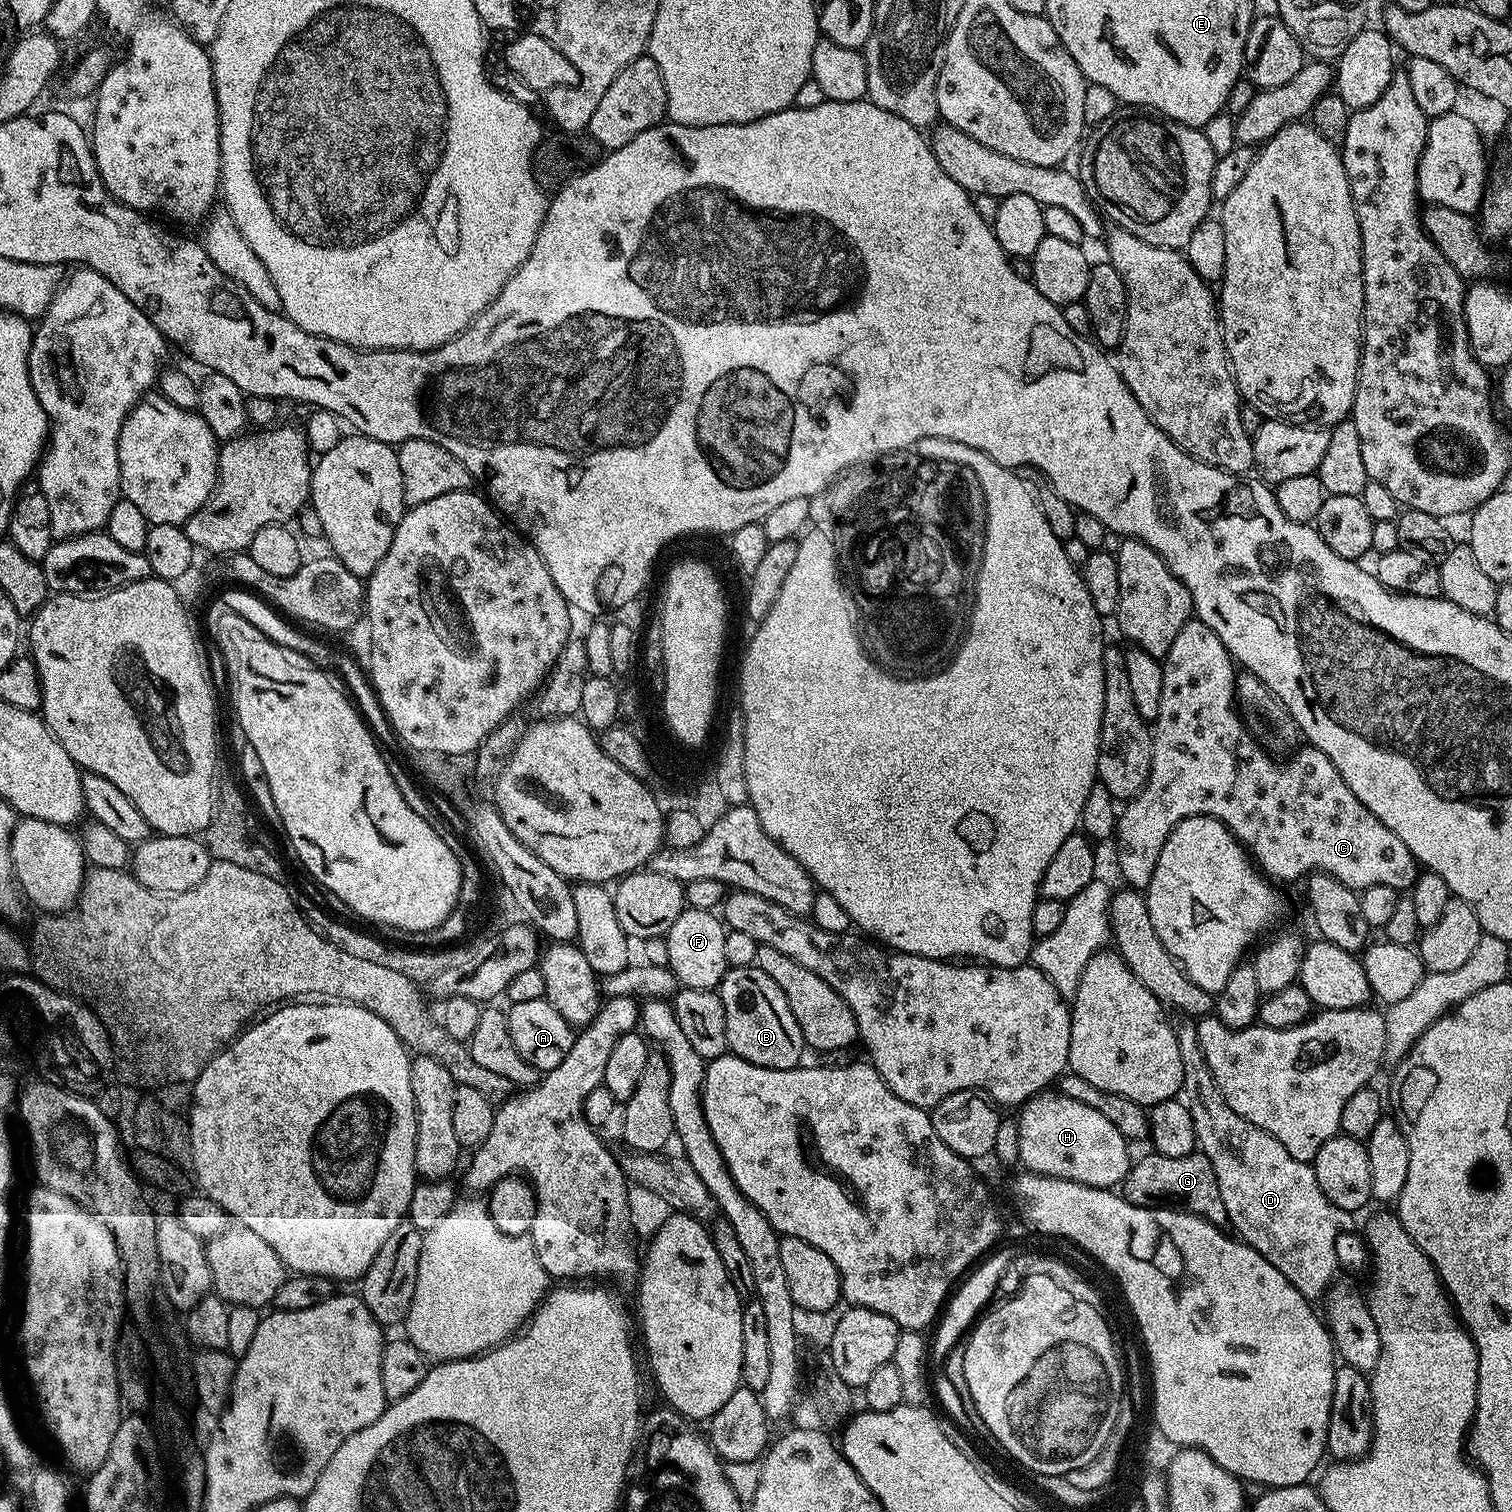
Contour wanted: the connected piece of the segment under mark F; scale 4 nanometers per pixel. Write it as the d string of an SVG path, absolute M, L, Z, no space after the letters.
M685 907L684 912L678 914L666 939L670 946L670 962L667 967L676 976L680 988L719 989L720 980L730 967L726 958L727 937L726 925L715 911Z

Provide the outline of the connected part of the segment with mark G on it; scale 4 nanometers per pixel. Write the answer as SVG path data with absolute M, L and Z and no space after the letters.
M1199 1150L1182 1158L1151 1155L1137 1159L1124 1175L1122 1195L1126 1202L1143 1208L1179 1208L1202 1217L1215 1228L1224 1228L1228 1224L1226 1206L1222 1203L1222 1190L1218 1190L1218 1178L1214 1178L1214 1166L1210 1166L1210 1158L1206 1158Z

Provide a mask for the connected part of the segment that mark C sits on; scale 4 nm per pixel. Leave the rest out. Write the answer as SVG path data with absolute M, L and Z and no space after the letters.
M1195 618L1187 620L1182 626L1182 630L1178 630L1178 638L1174 638L1174 643L1170 645L1168 653L1162 657L1162 663L1164 666L1162 670L1162 703L1158 705L1158 718L1154 722L1152 733L1152 765L1148 781L1134 800L1127 801L1119 809L1116 818L1114 839L1118 852L1118 866L1121 867L1121 881L1129 889L1147 890L1150 886L1150 878L1154 878L1154 866L1158 866L1158 854L1162 854L1162 846L1166 846L1166 838L1170 838L1170 830L1174 830L1174 826L1178 826L1178 822L1191 816L1213 816L1214 819L1224 823L1234 833L1236 839L1247 848L1248 855L1252 857L1256 867L1272 882L1296 880L1299 876L1304 878L1314 872L1325 872L1338 878L1338 882L1342 882L1347 888L1357 890L1363 890L1370 886L1390 886L1397 890L1411 889L1418 875L1418 861L1410 854L1406 842L1402 842L1398 838L1398 834L1386 830L1386 826L1382 826L1382 822L1378 822L1378 818L1374 818L1374 814L1370 814L1370 810L1366 810L1366 806L1362 806L1362 802L1358 802L1358 798L1354 798L1354 790L1350 790L1350 786L1346 786L1342 774L1338 774L1334 762L1330 762L1330 758L1326 758L1326 754L1322 754L1322 750L1304 746L1291 753L1290 758L1285 759L1288 760L1285 764L1279 764L1276 761L1279 759L1273 758L1265 752L1259 742L1248 733L1248 727L1244 724L1244 719L1240 717L1236 699L1237 665L1234 663L1232 655L1226 650L1222 638L1218 638L1218 634L1214 634L1214 630L1210 630L1210 626L1206 626L1206 622Z

